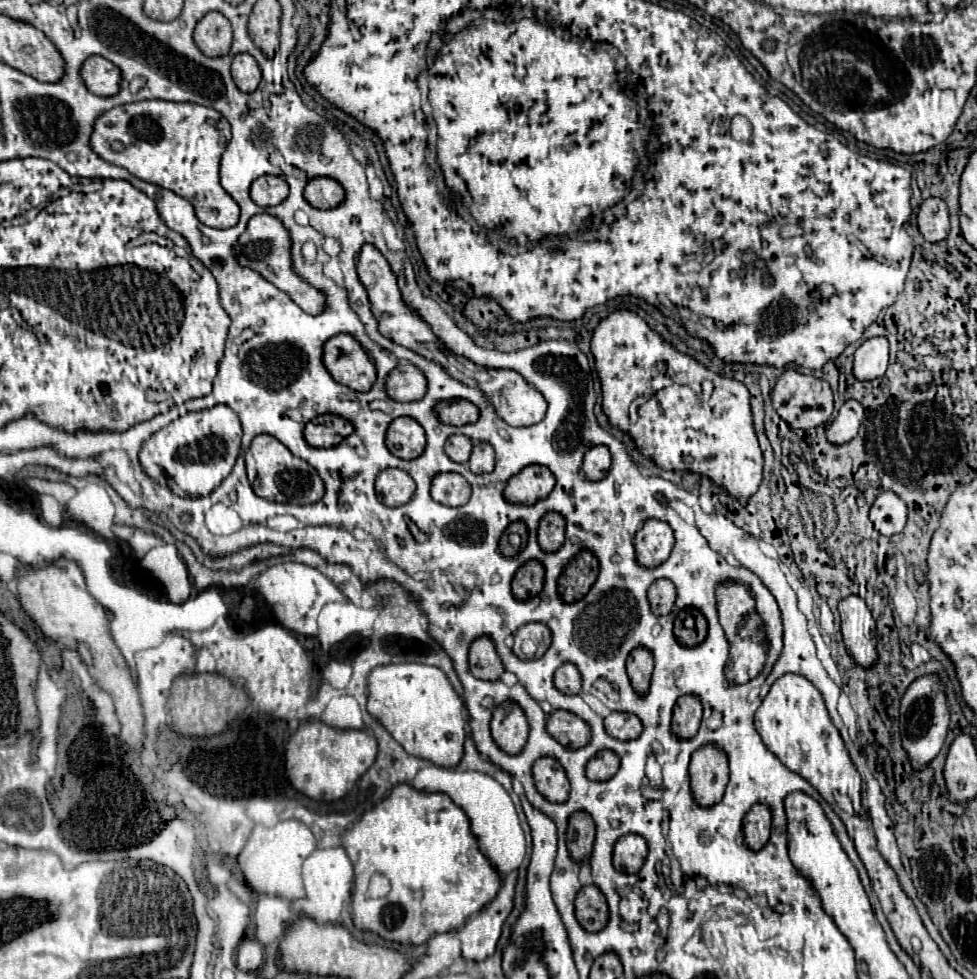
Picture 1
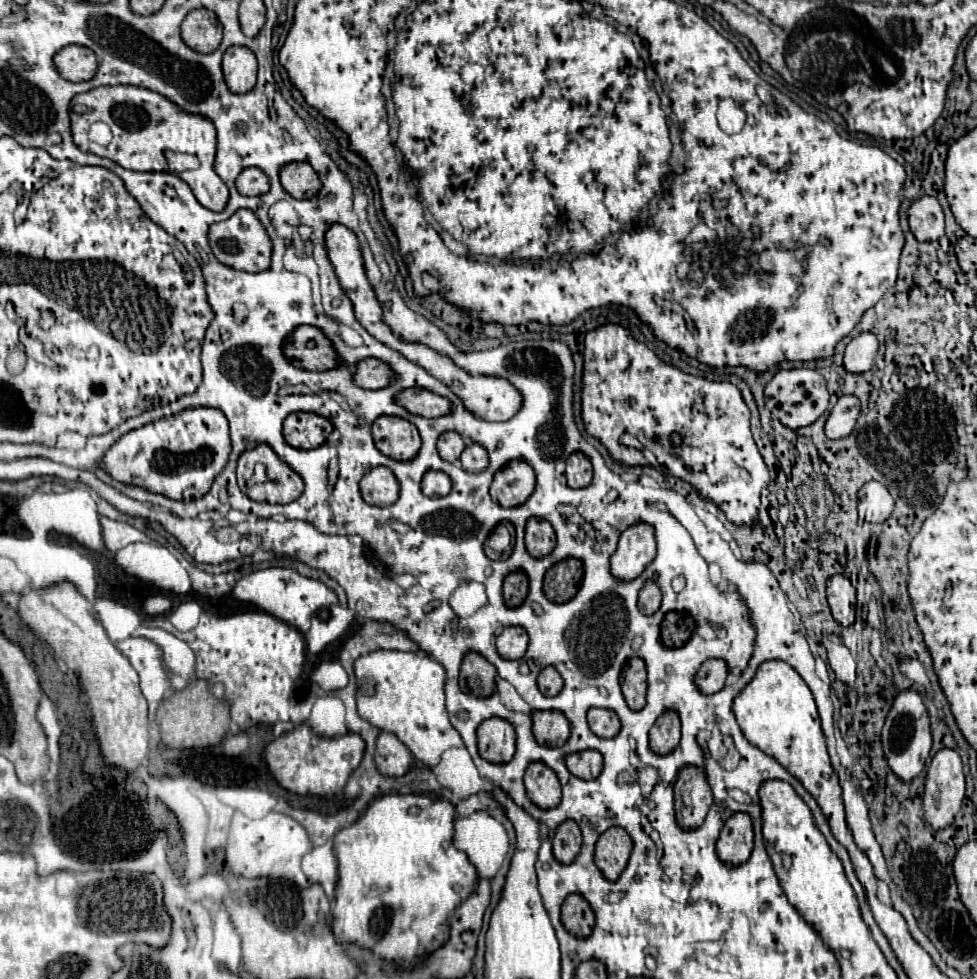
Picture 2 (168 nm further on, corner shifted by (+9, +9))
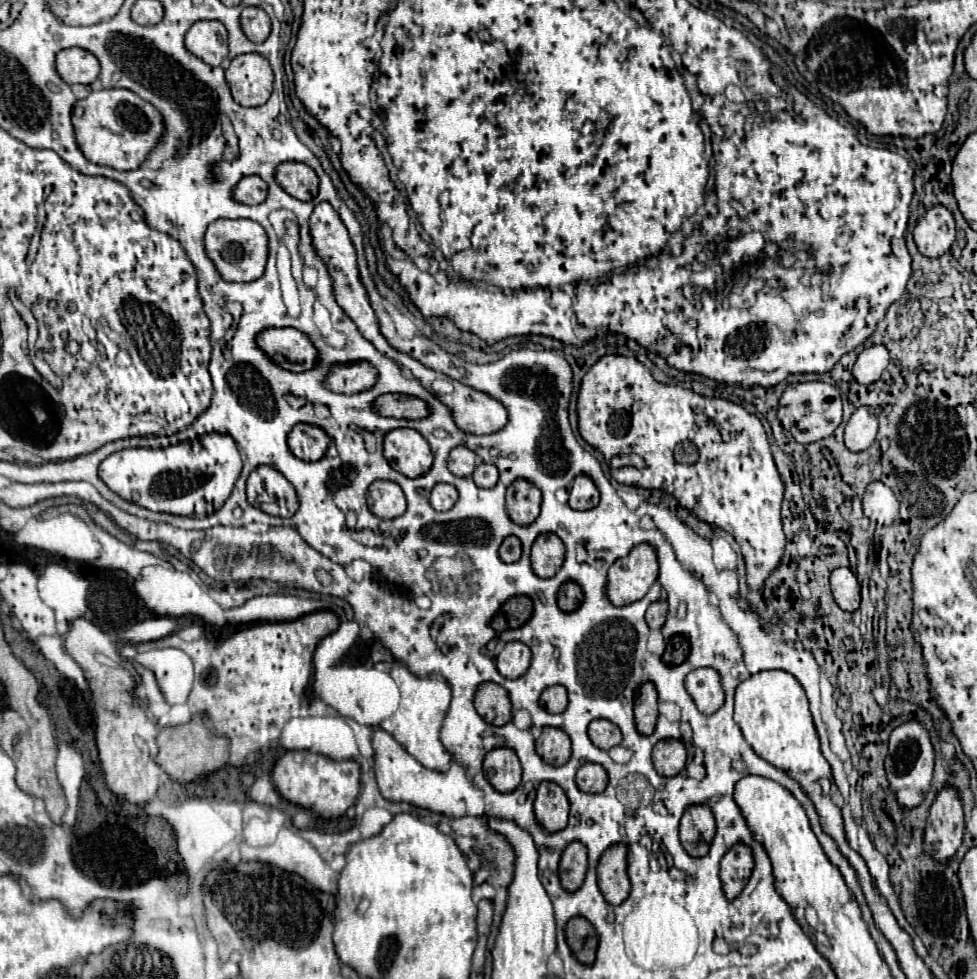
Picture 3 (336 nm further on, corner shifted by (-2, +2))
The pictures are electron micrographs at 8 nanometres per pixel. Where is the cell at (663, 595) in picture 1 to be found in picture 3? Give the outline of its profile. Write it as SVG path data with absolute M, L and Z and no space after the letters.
M656 600L650 604L650 608L646 610L646 622L650 628L662 628L666 622L666 614L668 614L668 604L664 600Z

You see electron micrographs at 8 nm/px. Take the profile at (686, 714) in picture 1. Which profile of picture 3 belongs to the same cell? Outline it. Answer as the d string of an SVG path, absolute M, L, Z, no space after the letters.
M666 738L654 746L654 768L660 776L676 776L686 766L686 748L680 740Z

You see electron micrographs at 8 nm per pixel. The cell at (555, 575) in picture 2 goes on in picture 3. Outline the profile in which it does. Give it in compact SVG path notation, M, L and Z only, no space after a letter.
M564 582L558 590L558 606L564 612L574 612L584 600L584 592L576 582Z

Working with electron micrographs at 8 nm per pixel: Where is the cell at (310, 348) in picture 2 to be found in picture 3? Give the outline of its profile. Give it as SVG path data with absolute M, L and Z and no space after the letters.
M296 328L264 330L258 342L272 362L290 372L306 372L320 362L312 340Z

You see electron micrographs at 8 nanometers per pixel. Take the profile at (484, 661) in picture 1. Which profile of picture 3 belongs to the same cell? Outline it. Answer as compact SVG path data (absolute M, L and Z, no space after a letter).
M494 682L480 684L474 696L474 706L476 706L476 712L490 724L502 726L510 722L510 716L512 716L510 696L500 684L494 684Z

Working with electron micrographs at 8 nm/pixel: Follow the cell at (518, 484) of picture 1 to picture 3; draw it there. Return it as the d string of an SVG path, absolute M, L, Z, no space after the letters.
M524 478L512 482L506 490L508 516L520 526L532 524L538 518L540 502L542 502L542 492Z

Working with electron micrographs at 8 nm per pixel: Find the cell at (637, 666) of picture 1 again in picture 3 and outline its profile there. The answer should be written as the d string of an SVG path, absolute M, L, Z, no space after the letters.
M644 682L640 688L640 696L634 704L636 728L642 734L652 734L658 720L658 692L652 682Z

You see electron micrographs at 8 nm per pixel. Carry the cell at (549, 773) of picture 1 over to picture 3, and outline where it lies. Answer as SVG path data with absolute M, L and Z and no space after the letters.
M542 782L534 800L534 814L548 832L558 832L568 824L570 802L566 792L554 782Z

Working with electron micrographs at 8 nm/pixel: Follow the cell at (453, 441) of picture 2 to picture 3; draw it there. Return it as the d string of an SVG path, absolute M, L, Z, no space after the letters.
M456 446L448 456L448 468L456 476L468 476L476 468L476 454L466 446Z

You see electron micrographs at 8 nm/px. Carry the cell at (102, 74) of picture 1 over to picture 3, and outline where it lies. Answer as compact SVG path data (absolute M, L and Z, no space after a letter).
M82 48L60 50L56 56L56 70L66 84L90 86L98 80L100 62L94 54Z

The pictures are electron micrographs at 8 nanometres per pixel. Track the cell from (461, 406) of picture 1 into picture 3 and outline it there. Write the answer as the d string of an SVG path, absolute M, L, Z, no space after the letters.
M384 394L376 400L374 408L384 416L408 418L408 420L420 420L430 414L428 404L424 400L408 394Z

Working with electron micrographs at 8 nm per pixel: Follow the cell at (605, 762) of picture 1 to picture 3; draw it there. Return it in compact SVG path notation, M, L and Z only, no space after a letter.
M582 764L576 772L576 784L584 792L602 792L608 784L608 774L600 764Z

